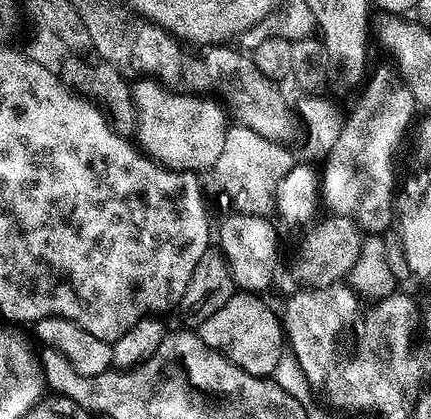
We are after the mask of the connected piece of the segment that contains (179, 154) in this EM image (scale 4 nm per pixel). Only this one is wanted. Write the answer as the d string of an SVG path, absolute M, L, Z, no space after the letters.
M138 79L132 85L132 94L138 112L135 140L148 157L170 170L191 173L218 165L229 125L228 115L218 101L177 93L155 79Z

